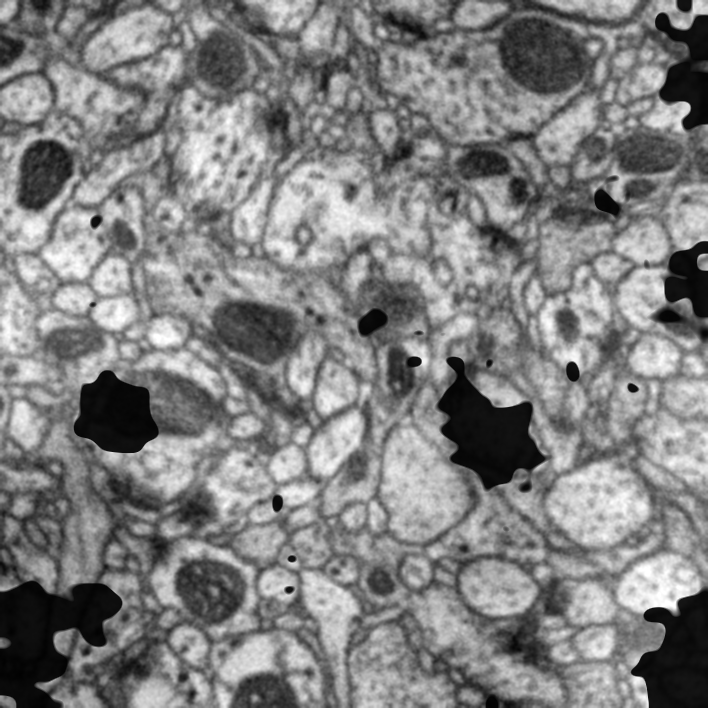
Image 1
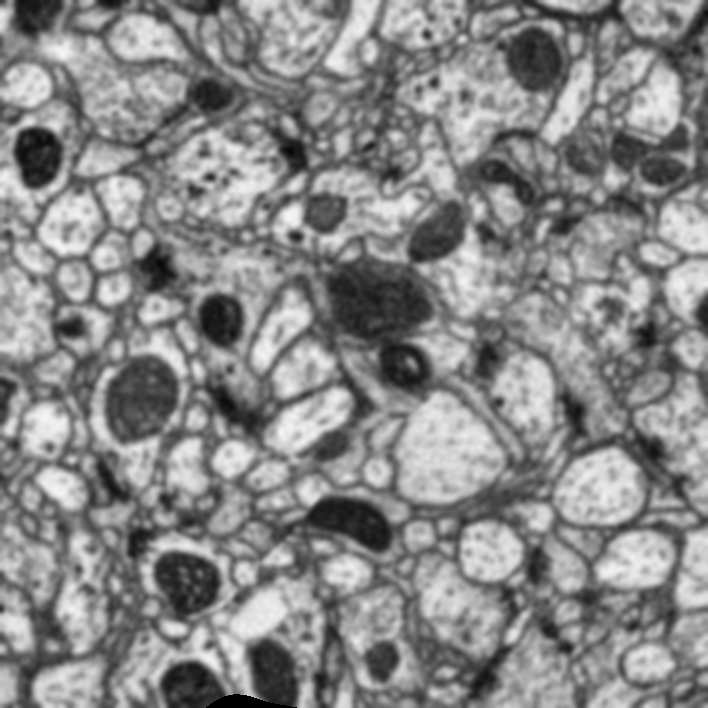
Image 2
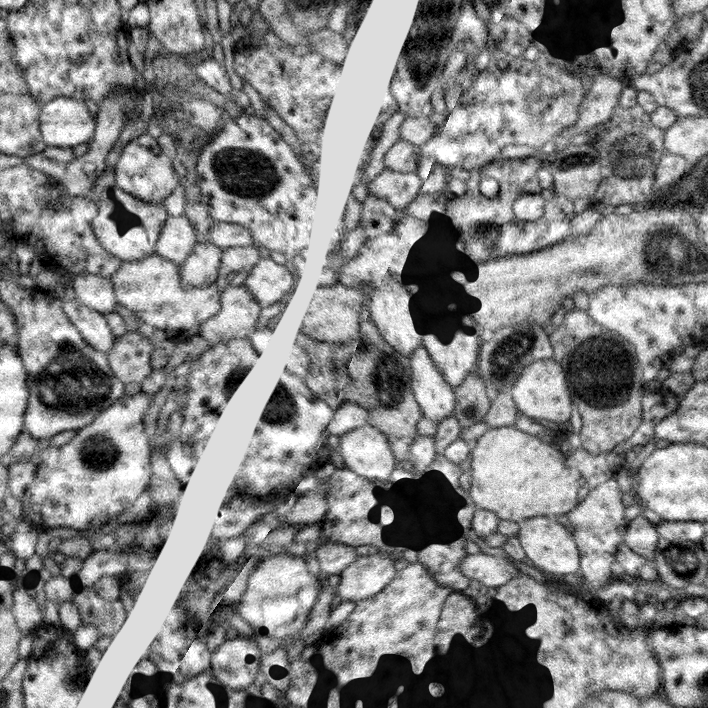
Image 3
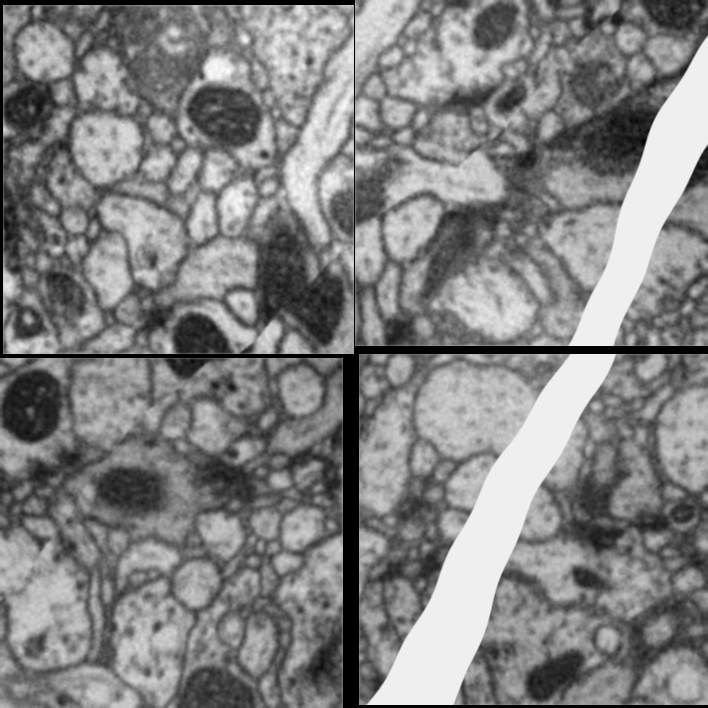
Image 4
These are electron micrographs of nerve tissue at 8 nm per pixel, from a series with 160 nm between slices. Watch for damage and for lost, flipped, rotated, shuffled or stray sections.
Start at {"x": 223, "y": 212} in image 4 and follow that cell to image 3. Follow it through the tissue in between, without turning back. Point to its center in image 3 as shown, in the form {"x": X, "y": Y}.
{"x": 271, "y": 281}

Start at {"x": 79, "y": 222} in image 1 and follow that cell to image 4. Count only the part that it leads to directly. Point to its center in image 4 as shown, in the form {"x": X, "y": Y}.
{"x": 105, "y": 147}

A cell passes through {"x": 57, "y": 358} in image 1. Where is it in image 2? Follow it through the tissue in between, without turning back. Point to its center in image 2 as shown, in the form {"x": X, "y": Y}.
{"x": 85, "y": 329}

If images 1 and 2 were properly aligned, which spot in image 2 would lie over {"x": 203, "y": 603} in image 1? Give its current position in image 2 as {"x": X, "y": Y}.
{"x": 176, "y": 594}

